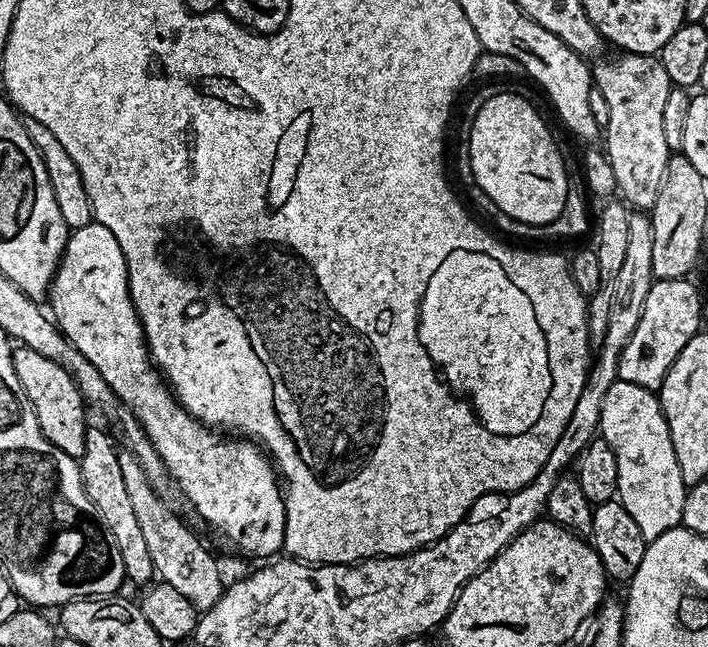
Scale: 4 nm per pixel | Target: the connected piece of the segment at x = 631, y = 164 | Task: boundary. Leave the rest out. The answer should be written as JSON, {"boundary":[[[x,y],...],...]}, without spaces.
{"boundary":[[[626,51],[616,55],[620,56],[612,56],[609,60],[597,59],[597,64],[593,63],[590,68],[594,88],[602,92],[609,106],[606,155],[610,166],[614,166],[619,195],[632,208],[636,207],[633,209],[651,210],[658,198],[670,155],[663,130],[663,111],[667,95],[674,85],[656,56],[639,56]]]}

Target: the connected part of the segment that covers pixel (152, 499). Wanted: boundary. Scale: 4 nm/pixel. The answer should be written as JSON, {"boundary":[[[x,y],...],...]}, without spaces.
{"boundary":[[[120,452],[122,479],[126,485],[130,503],[134,514],[138,518],[138,526],[149,549],[150,560],[154,562],[156,576],[179,593],[186,596],[199,612],[213,608],[224,589],[222,574],[213,554],[204,546],[203,542],[168,509],[165,497],[154,490],[154,486],[146,478],[142,466],[131,452]]]}

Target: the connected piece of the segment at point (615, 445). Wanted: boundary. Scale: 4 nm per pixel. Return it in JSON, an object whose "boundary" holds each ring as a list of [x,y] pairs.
{"boundary":[[[616,379],[614,386],[606,390],[606,398],[602,398],[598,432],[614,450],[614,458],[618,458],[618,499],[622,506],[626,506],[626,514],[634,518],[638,530],[642,530],[644,541],[658,538],[671,528],[681,527],[686,485],[682,482],[682,470],[678,470],[678,458],[674,458],[674,442],[670,442],[670,430],[660,409],[659,395],[651,388],[634,386],[634,382]]]}

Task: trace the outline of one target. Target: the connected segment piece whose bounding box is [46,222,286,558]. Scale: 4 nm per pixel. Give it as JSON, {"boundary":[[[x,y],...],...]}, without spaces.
{"boundary":[[[91,222],[81,228],[71,229],[68,237],[68,245],[64,248],[64,254],[60,258],[60,266],[56,270],[56,275],[52,278],[52,286],[48,290],[46,297],[47,303],[52,303],[50,307],[51,315],[54,317],[54,323],[64,337],[69,340],[73,346],[85,356],[89,362],[98,370],[98,374],[102,374],[102,378],[106,378],[106,382],[114,390],[114,394],[120,399],[121,405],[134,414],[134,418],[140,423],[145,434],[150,438],[150,442],[154,446],[154,450],[158,450],[158,454],[162,458],[162,462],[166,466],[171,483],[180,487],[180,492],[196,507],[196,512],[217,532],[220,536],[225,536],[234,547],[240,552],[245,552],[248,556],[268,556],[264,558],[272,558],[277,555],[284,547],[284,527],[286,526],[286,510],[284,509],[284,498],[282,495],[281,485],[276,485],[278,481],[278,472],[274,467],[273,461],[262,451],[261,445],[253,442],[248,438],[224,438],[228,440],[219,440],[217,433],[213,431],[209,425],[203,424],[202,421],[194,419],[187,410],[176,399],[169,383],[164,379],[163,375],[158,371],[155,364],[152,363],[152,357],[148,355],[148,345],[144,342],[144,327],[140,325],[140,320],[136,317],[136,308],[132,305],[132,295],[128,289],[128,271],[126,270],[126,258],[122,254],[122,246],[118,246],[118,238],[114,238],[114,234],[110,234],[110,230],[106,230],[106,226]]]}

